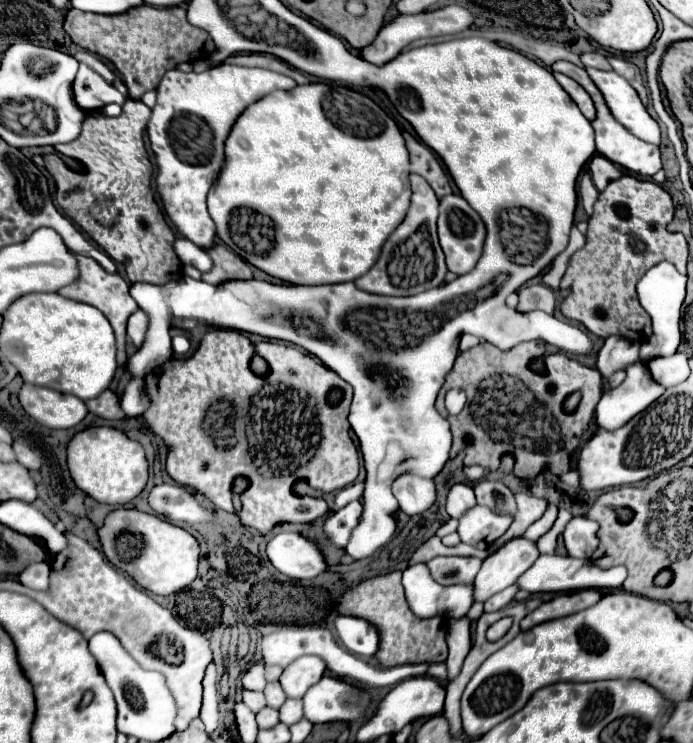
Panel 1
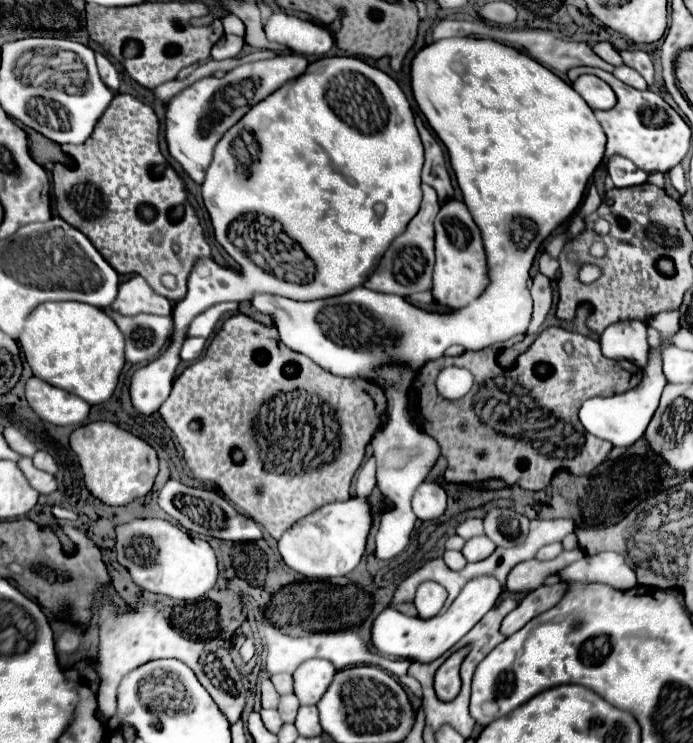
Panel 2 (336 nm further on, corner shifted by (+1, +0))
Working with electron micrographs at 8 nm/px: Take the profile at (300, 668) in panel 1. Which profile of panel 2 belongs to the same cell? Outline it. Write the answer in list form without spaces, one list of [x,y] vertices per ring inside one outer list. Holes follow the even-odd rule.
[[[321,658],[307,660],[293,674],[295,696],[299,698],[301,704],[317,704],[325,694],[325,690],[329,688],[329,684],[333,682],[335,674],[337,670],[329,660],[321,660]]]

